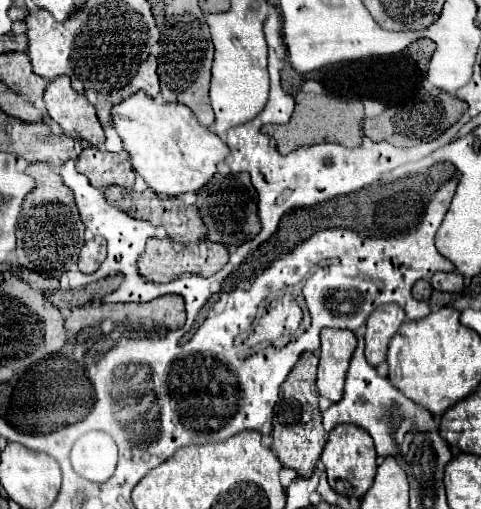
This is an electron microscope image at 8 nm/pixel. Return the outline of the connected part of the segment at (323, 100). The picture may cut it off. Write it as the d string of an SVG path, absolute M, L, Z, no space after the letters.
M300 92L292 120L288 124L262 126L262 132L276 140L280 154L290 154L300 146L312 146L312 144L320 144L320 142L336 142L336 144L342 144L348 148L350 146L356 148L362 144L362 136L364 136L362 120L364 120L364 106L360 100L340 102L326 94Z

